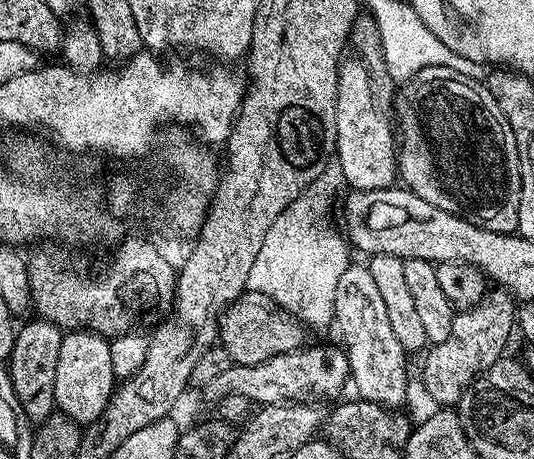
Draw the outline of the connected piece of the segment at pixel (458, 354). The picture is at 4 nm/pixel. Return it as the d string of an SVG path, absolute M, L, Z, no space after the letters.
M503 289L492 290L489 290L486 297L473 307L457 313L454 325L450 329L450 337L435 344L423 356L424 387L436 405L459 404L464 391L471 385L473 379L498 362L505 354L504 346L507 345L512 331L514 335L514 328L518 323L518 303L509 292Z

